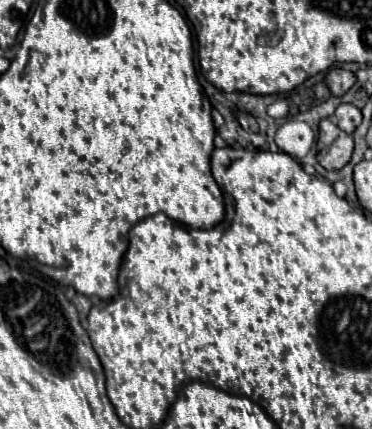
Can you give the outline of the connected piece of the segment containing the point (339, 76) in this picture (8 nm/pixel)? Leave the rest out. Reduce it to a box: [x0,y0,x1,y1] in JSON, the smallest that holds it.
[326,69,356,95]

